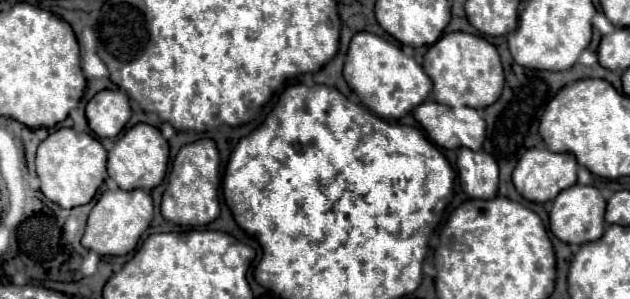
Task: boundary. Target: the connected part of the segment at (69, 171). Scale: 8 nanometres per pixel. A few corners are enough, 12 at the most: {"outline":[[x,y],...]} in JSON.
{"outline":[[58,129],[40,143],[40,191],[62,209],[104,183],[106,151]]}

